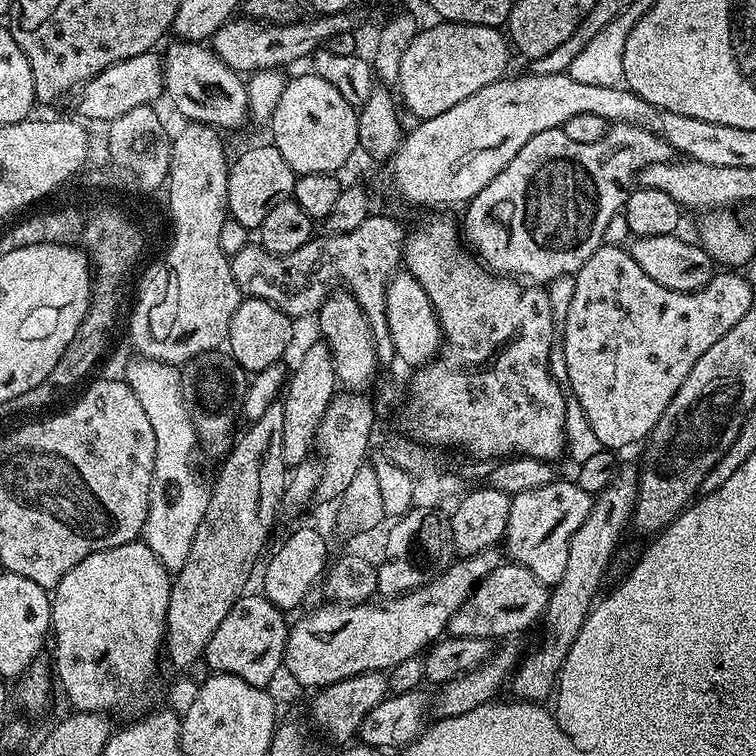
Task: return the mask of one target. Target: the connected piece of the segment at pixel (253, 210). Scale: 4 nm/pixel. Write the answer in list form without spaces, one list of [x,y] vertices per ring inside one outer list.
[[[271,142],[256,144],[248,148],[240,157],[233,159],[228,165],[228,215],[231,219],[242,222],[250,230],[259,229],[260,223],[270,214],[270,209],[278,206],[278,202],[286,202],[292,199],[294,182],[297,173],[278,154],[276,145]]]

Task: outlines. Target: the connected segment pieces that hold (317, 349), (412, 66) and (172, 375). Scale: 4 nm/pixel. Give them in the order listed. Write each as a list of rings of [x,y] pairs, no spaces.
[[[317,342],[312,344],[300,356],[300,361],[296,364],[296,369],[291,369],[286,381],[286,391],[282,396],[284,409],[282,410],[282,458],[285,465],[295,466],[313,455],[316,435],[322,426],[322,418],[326,418],[326,410],[330,406],[332,397],[338,391],[338,381],[334,370],[334,358],[330,354],[327,344]]]
[[[436,22],[433,28],[421,27],[401,60],[398,81],[399,99],[420,120],[446,114],[450,106],[458,106],[462,98],[478,94],[482,86],[501,79],[508,68],[510,40],[499,27],[481,24]]]
[[[137,355],[135,359],[125,366],[122,379],[130,386],[130,390],[134,390],[134,395],[138,397],[146,419],[154,430],[154,474],[150,478],[150,506],[146,510],[142,543],[152,551],[154,558],[158,558],[160,565],[169,574],[175,574],[182,570],[182,566],[186,566],[186,554],[190,554],[194,534],[198,534],[198,526],[202,526],[202,518],[206,518],[206,506],[210,506],[212,493],[192,465],[192,451],[198,448],[198,437],[182,398],[180,372],[161,360],[150,360],[142,355]]]

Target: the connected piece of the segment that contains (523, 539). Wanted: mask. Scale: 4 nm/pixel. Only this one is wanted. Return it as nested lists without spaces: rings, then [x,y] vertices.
[[[557,478],[546,486],[538,486],[538,490],[522,490],[510,502],[510,518],[502,541],[503,547],[508,547],[507,559],[530,570],[538,582],[557,584],[566,571],[570,540],[586,522],[593,499],[593,493],[582,490],[571,479]]]

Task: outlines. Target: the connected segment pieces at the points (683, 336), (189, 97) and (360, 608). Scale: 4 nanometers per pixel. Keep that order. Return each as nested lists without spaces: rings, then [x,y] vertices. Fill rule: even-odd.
[[[614,245],[601,246],[594,254],[590,254],[588,261],[576,271],[574,274],[576,277],[574,299],[570,302],[570,310],[562,321],[562,332],[564,328],[562,347],[566,358],[566,374],[568,375],[566,384],[570,392],[570,387],[572,387],[571,395],[582,406],[582,410],[586,414],[586,422],[590,422],[590,430],[594,430],[594,435],[597,436],[601,449],[621,450],[620,448],[628,448],[631,444],[638,443],[637,445],[639,445],[641,442],[647,441],[658,422],[658,418],[664,413],[666,406],[670,406],[670,402],[674,398],[674,394],[678,394],[682,382],[686,382],[686,374],[690,374],[690,370],[694,370],[694,362],[698,362],[698,358],[702,358],[702,354],[706,354],[706,350],[710,350],[710,346],[714,346],[714,342],[718,342],[718,338],[722,338],[722,334],[730,334],[730,330],[734,330],[734,325],[741,320],[742,314],[746,314],[746,310],[754,307],[754,300],[752,300],[754,286],[748,281],[747,275],[740,273],[739,276],[736,272],[739,271],[717,271],[711,282],[697,292],[666,290],[666,286],[658,286],[658,282],[654,282],[654,278],[646,278],[646,274],[642,274],[638,262],[634,262],[634,258],[627,250]]]
[[[176,40],[168,49],[163,49],[164,96],[176,107],[185,121],[194,124],[209,124],[211,128],[225,130],[236,128],[249,119],[248,85],[241,73],[235,72],[222,58],[218,58],[204,42]]]
[[[488,548],[473,556],[456,558],[452,566],[437,580],[423,584],[412,592],[402,596],[376,598],[366,604],[337,604],[325,602],[312,612],[304,612],[301,620],[292,620],[288,629],[286,646],[284,647],[284,662],[282,668],[289,671],[297,679],[301,689],[319,690],[328,684],[357,676],[363,672],[384,672],[398,666],[398,662],[406,662],[406,658],[420,656],[429,646],[436,643],[447,633],[450,618],[470,598],[470,594],[479,586],[482,580],[502,563],[502,556],[496,548]]]

